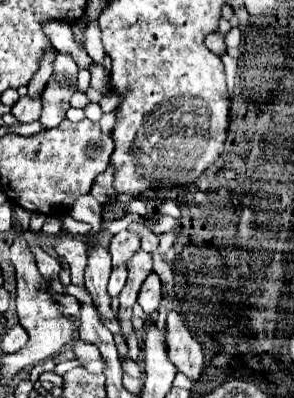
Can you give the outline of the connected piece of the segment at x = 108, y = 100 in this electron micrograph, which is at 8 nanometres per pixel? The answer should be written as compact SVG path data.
M111 91L109 95L105 95L105 97L99 101L99 105L101 105L103 111L115 111L115 107L117 107L119 103L121 103L121 97L119 97L117 91Z

